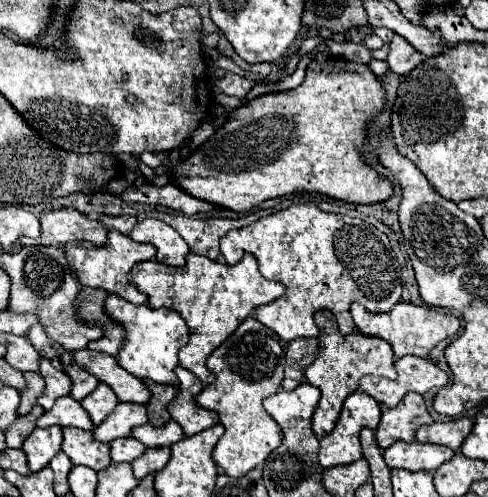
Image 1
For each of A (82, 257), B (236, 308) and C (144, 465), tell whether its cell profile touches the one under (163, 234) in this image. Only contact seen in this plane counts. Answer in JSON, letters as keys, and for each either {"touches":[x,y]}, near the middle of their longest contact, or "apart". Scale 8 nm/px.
{"A":{"touches":[144,242]},"B":{"touches":[172,266]},"C":"apart"}

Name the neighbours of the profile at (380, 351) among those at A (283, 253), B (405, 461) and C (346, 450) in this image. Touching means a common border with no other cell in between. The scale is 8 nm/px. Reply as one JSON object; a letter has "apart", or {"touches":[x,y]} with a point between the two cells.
{"A":{"touches":[335,320]},"B":"apart","C":{"touches":[339,413]}}

